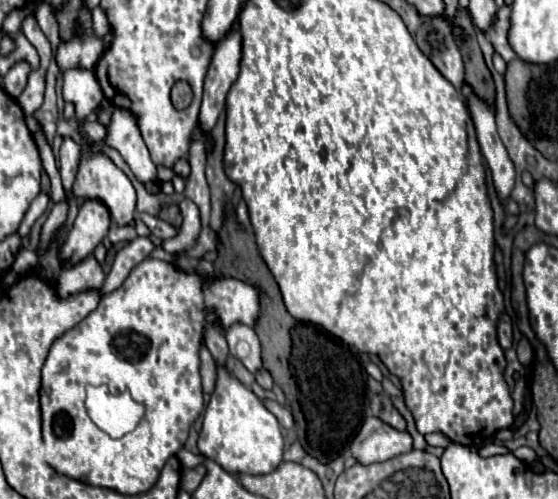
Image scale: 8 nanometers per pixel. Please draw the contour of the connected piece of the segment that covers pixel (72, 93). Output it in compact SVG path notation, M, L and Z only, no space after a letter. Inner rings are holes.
M88 69L66 71L64 99L76 105L76 117L90 115L104 99L100 85L96 85L94 71L88 71Z

